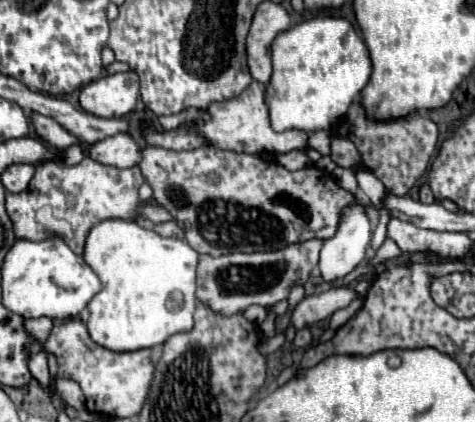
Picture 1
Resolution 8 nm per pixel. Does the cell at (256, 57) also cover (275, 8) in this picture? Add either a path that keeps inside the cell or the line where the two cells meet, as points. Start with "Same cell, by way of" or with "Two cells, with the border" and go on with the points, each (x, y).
Same cell, by way of (267, 32)

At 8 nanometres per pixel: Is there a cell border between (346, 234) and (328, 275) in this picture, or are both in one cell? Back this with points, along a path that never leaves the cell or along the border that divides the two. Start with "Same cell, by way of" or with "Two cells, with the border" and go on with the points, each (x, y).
Same cell, by way of (336, 255)

